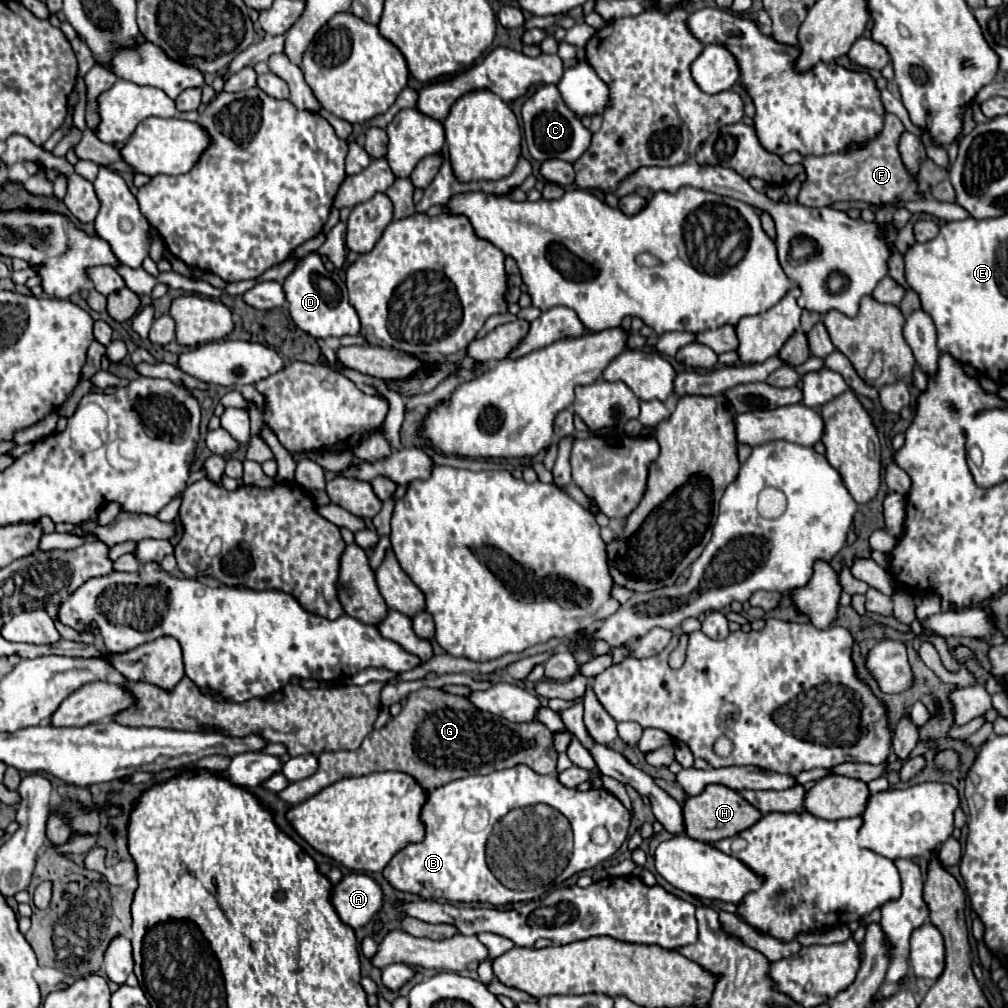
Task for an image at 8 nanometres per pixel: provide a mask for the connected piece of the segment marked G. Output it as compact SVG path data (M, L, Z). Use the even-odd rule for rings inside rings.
M420 688L408 696L402 712L384 728L372 730L358 750L322 752L318 756L318 772L306 780L292 782L280 792L280 798L294 806L342 778L384 770L406 772L426 790L434 790L458 778L490 774L518 764L526 764L538 774L554 774L556 760L554 736L542 722L514 724L478 710L464 696L454 696L436 688Z

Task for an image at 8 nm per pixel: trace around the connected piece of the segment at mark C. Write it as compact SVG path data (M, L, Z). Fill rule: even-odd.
M554 84L540 86L534 96L530 96L522 106L524 120L524 136L530 150L530 156L538 162L558 158L574 164L590 146L590 130L582 126L582 122L572 114L572 110L562 102Z

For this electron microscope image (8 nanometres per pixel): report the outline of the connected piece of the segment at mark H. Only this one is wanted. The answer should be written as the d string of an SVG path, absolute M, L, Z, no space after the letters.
M710 784L710 786L706 786L706 790L702 794L690 796L684 802L686 834L700 842L716 842L722 838L736 836L738 832L750 828L760 818L762 818L762 814L758 808L754 808L750 802L746 802L736 790L730 790L720 784Z

